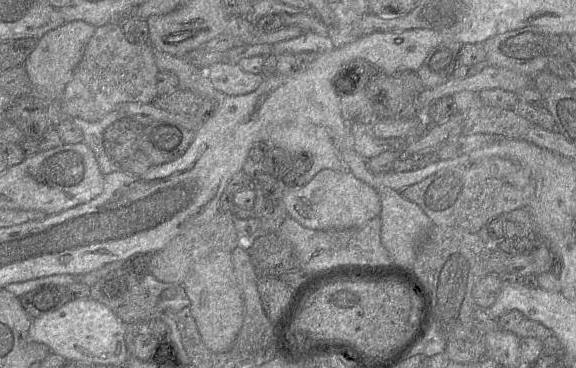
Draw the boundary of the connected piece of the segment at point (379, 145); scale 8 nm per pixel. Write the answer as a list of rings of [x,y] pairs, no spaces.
[[[351,123],[351,136],[354,141],[354,151],[369,160],[386,151],[401,151],[408,140],[378,139],[374,136],[371,124]]]

